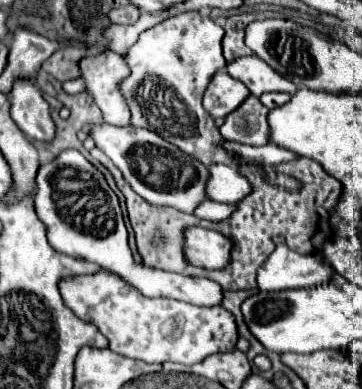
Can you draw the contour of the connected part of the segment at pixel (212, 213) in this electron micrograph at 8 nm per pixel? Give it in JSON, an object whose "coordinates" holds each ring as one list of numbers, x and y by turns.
{"coordinates":[[204,200,204,202,194,210,194,216,206,218,206,220,214,220,214,222,220,222,220,220,228,218,232,212,234,212,234,204,220,204,220,202]]}

